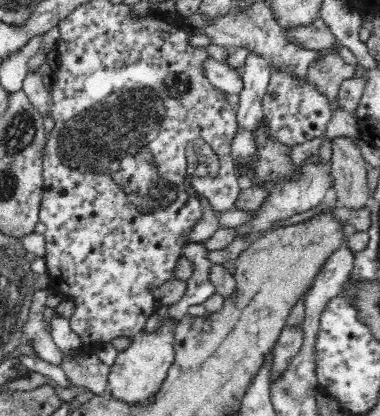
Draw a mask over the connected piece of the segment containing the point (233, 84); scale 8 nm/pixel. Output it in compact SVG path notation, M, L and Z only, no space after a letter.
M210 56L201 62L201 69L204 77L208 78L208 83L220 92L230 95L240 94L243 86L241 74L236 73L236 70L228 67L226 63L218 62Z

